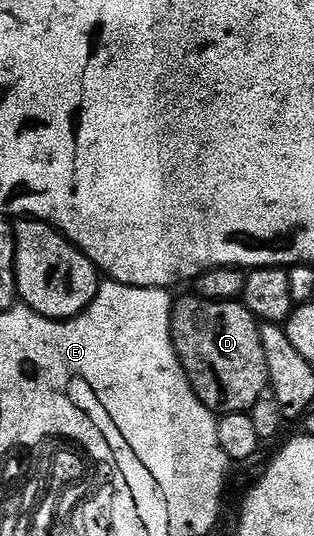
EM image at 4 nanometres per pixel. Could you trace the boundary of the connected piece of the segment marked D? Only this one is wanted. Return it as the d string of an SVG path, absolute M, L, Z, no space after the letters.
M190 293L186 299L178 298L174 302L171 329L173 344L177 350L177 360L183 365L189 386L195 389L205 408L214 413L249 412L255 405L255 401L259 401L259 397L267 390L269 374L267 357L263 357L259 320L247 310L244 303L240 301L216 303Z

